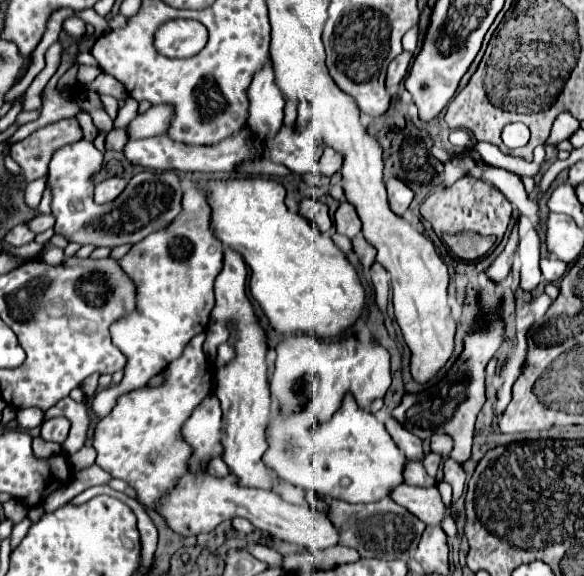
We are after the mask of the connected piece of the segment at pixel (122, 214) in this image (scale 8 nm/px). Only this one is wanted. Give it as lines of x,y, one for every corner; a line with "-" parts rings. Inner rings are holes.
91,141
65,145
53,155
49,165
51,179
47,181
47,187
51,187
51,213
57,219
57,235
65,237
69,243
95,245
97,249
135,245
147,235
165,229
165,225
169,225
173,215
179,211
183,189
175,173
137,173
113,203
97,205
93,201
93,175
99,171
101,153

